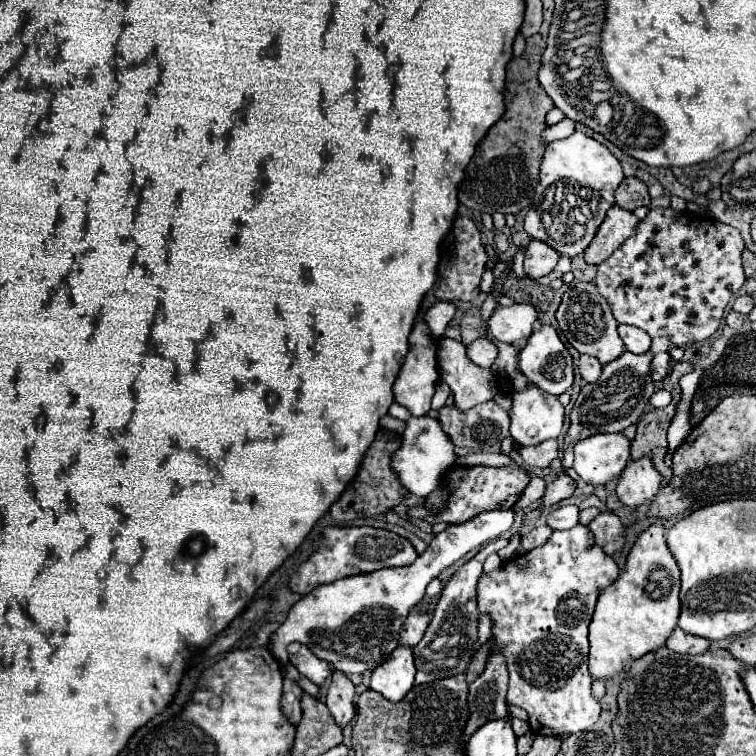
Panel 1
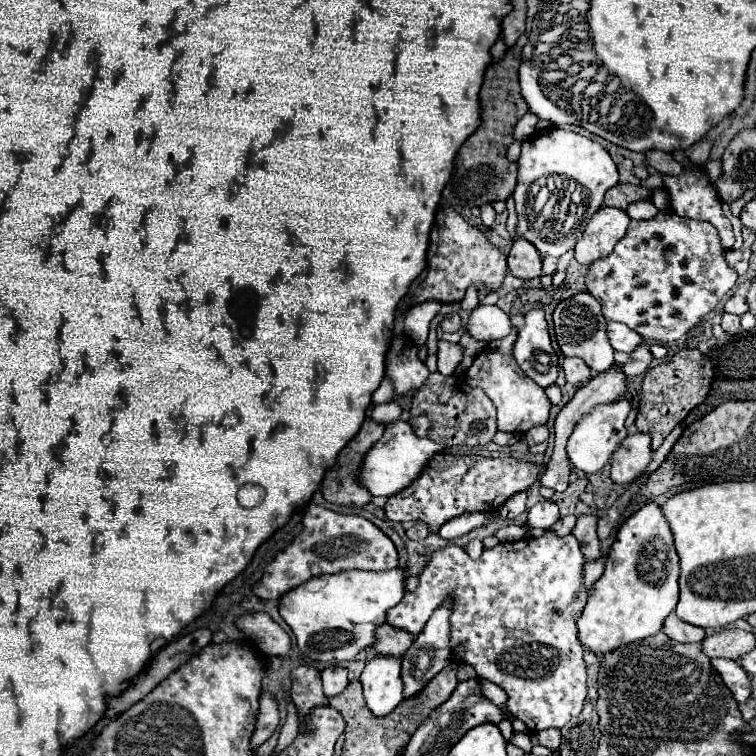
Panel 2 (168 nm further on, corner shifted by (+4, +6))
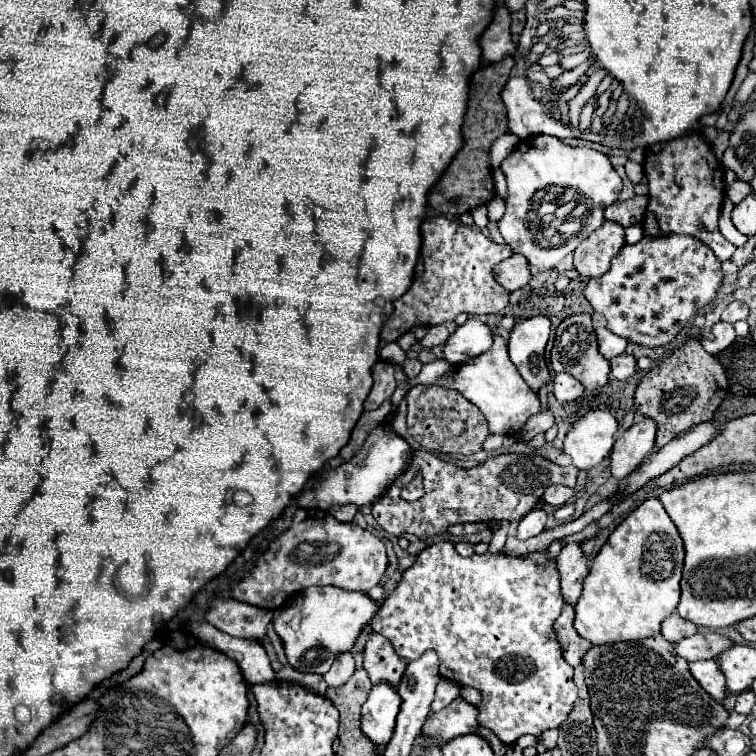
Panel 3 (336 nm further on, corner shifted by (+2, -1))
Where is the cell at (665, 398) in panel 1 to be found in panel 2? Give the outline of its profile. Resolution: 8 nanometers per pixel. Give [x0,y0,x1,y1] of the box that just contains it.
[567,401,633,475]

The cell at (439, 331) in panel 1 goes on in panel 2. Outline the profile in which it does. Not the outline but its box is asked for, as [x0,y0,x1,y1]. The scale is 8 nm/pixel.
[405,301,441,347]

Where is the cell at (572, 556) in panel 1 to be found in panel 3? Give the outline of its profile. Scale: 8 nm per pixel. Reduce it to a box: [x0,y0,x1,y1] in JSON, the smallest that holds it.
[369,540,577,746]

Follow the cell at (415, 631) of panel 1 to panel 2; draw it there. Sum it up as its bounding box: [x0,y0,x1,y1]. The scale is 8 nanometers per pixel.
[375,623,415,655]

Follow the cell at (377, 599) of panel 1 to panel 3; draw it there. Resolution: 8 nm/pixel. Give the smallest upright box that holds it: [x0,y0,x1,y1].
[273,586,379,674]

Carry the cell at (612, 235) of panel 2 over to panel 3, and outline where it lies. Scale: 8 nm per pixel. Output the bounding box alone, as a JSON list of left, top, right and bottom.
[575,222,625,278]

